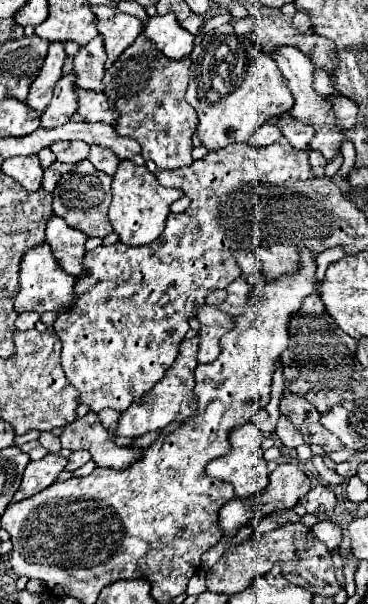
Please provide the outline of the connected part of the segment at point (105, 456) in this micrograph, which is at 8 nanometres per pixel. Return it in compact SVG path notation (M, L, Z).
M88 412L86 416L78 418L74 424L66 426L60 440L62 440L62 448L68 448L72 452L88 450L92 454L92 460L100 468L126 470L142 456L142 448L116 446L110 440L110 434L102 426L96 412Z

